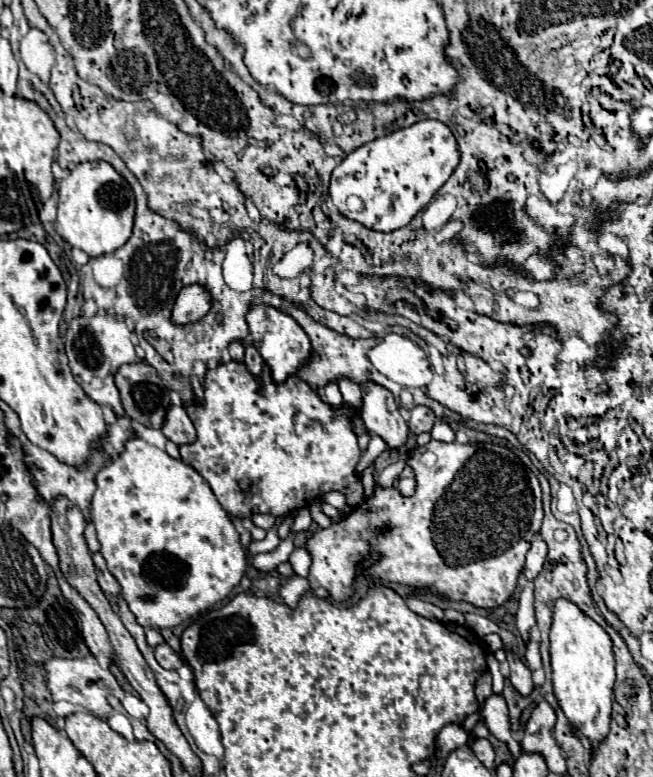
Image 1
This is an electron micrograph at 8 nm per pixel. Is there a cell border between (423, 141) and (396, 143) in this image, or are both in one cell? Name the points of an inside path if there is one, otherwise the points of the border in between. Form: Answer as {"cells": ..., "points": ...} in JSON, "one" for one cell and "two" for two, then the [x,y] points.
{"cells":"one","points":[[409,150]]}

